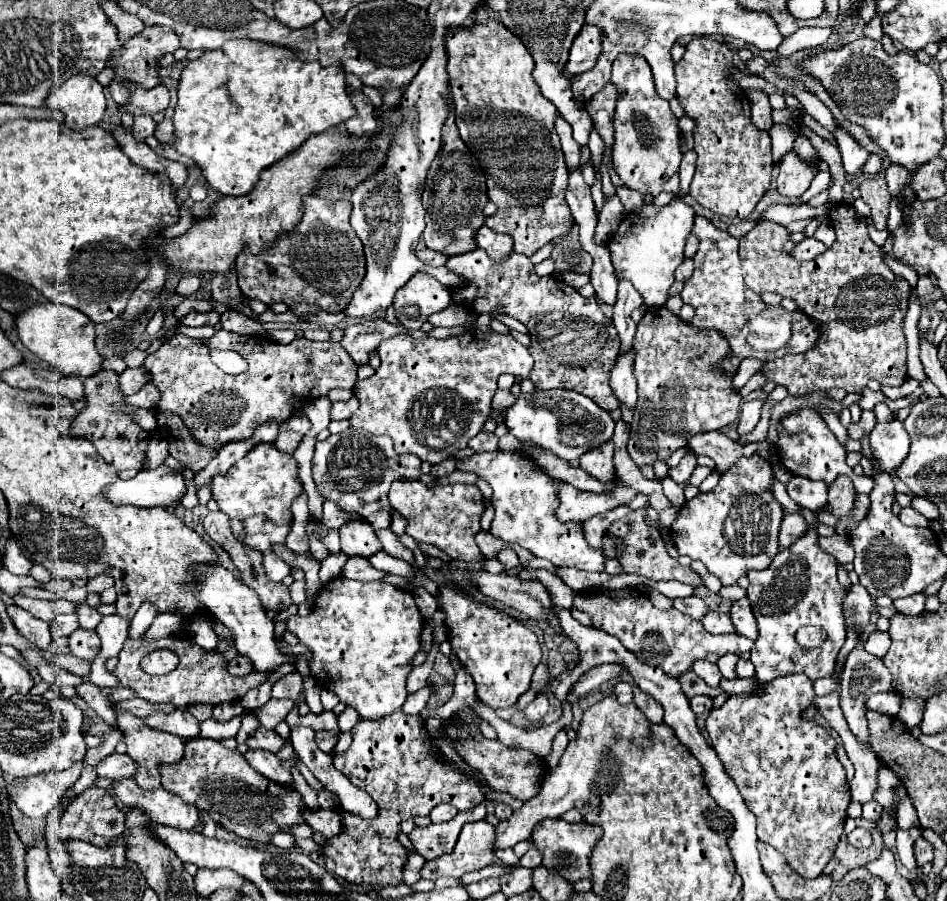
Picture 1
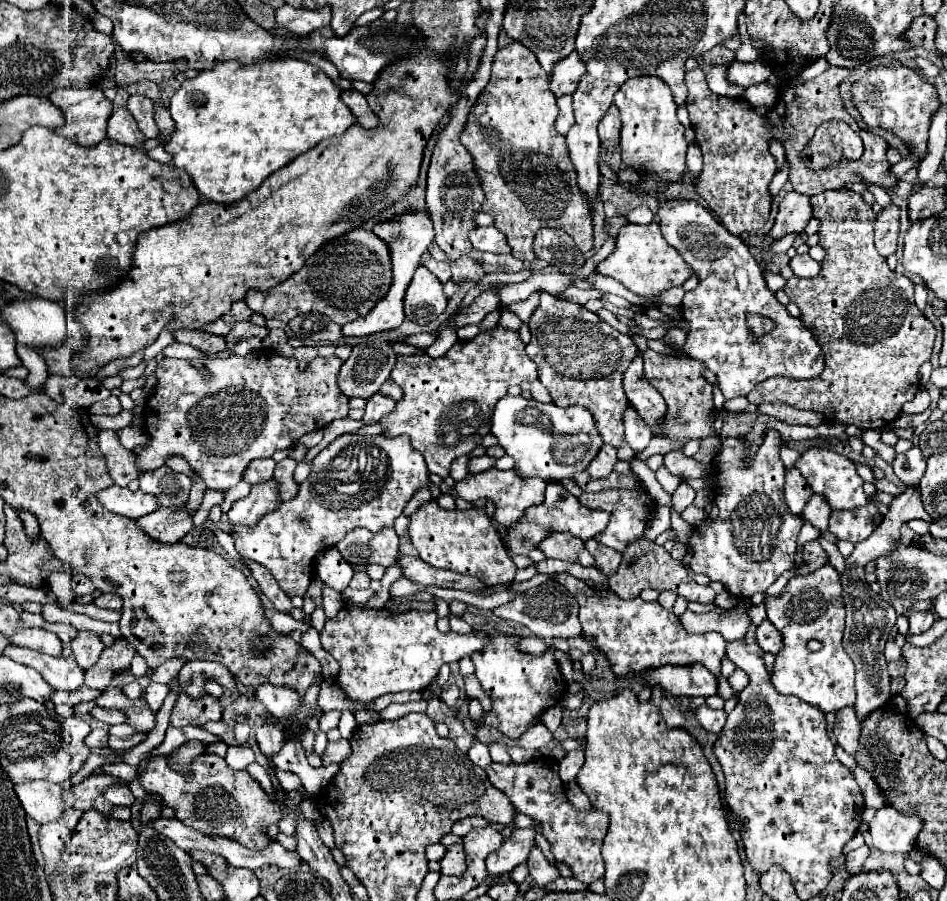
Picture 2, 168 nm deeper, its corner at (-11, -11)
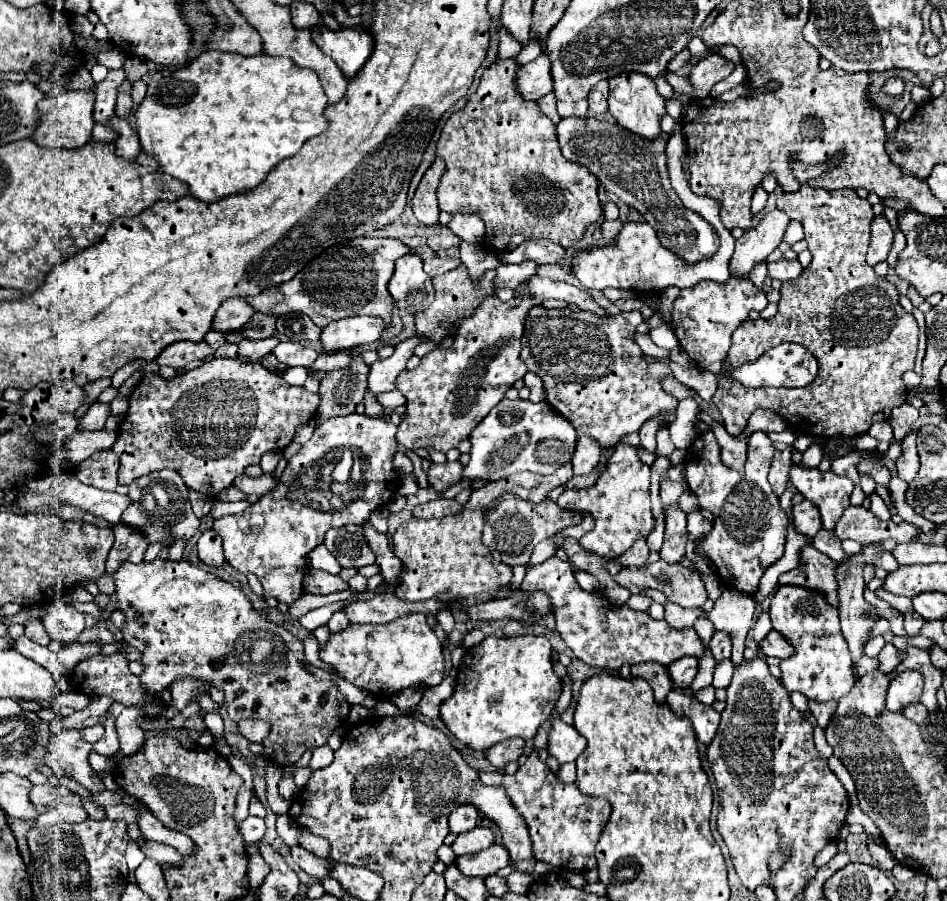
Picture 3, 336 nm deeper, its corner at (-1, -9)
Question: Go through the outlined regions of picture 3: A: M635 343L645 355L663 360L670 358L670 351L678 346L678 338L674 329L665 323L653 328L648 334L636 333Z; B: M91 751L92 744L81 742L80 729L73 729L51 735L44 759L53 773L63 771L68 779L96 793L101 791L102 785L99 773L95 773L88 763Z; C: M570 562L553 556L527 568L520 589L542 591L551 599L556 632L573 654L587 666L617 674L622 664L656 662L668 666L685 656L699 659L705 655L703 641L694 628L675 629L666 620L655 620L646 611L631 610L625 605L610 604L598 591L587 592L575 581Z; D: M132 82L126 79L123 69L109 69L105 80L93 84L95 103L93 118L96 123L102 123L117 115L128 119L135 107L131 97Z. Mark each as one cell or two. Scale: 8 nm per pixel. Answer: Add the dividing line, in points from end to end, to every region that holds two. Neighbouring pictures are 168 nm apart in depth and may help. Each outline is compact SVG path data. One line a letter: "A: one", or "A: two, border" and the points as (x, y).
A: two, border (647, 335), (657, 345), (670, 350)
B: one
C: one
D: two, border (125, 79), (116, 87), (115, 114)

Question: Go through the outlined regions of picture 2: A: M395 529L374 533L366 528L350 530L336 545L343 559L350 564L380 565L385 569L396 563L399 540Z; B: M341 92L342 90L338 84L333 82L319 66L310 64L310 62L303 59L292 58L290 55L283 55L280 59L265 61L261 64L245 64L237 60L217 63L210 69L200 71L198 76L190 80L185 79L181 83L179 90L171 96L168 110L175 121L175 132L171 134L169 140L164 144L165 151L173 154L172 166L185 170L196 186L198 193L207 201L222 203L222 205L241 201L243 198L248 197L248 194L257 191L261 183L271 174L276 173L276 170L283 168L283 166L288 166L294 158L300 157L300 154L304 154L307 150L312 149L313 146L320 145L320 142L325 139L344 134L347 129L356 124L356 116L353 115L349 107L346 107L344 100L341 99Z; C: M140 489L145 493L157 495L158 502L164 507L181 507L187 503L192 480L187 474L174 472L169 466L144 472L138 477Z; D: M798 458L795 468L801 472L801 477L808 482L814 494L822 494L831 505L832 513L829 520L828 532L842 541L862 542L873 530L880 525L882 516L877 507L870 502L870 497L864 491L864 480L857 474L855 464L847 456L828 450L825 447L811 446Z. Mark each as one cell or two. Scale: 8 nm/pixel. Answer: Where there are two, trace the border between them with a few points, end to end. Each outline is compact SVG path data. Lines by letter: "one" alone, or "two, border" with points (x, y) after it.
A: one
B: one
C: one
D: two, border (869, 500), (864, 505), (858, 505), (850, 509), (837, 508), (832, 510)

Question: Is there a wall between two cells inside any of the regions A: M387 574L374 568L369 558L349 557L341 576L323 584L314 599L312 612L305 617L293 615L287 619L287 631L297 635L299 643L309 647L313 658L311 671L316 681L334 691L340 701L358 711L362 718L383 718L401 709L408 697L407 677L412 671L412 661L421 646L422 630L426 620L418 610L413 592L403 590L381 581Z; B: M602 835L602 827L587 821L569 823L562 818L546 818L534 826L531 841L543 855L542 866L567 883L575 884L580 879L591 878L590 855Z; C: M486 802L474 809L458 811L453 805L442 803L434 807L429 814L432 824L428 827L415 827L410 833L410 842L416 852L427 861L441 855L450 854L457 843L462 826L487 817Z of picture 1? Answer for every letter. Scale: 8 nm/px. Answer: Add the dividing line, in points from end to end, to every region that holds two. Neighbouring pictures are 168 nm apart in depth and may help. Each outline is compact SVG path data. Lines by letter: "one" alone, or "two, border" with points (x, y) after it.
A: two, border (341, 576), (364, 581), (380, 580)
B: one
C: two, border (459, 812), (449, 820), (432, 823)

